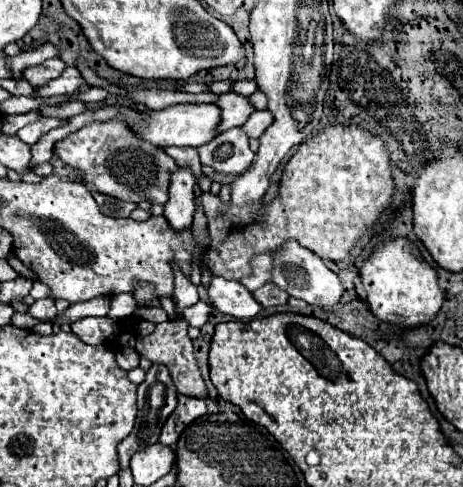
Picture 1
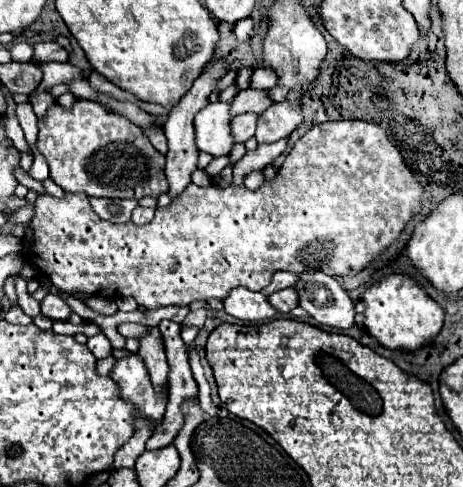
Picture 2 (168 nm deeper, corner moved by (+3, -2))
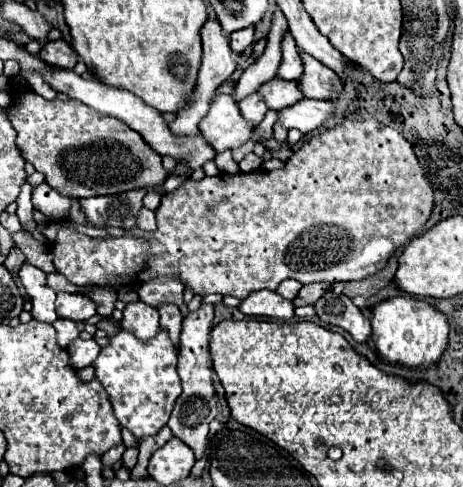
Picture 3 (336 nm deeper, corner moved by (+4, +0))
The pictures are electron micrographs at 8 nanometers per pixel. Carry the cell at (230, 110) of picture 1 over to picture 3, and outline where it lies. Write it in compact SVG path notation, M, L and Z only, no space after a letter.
M274 78L266 84L262 84L258 88L258 94L262 94L268 108L274 108L274 110L284 110L284 108L294 106L296 102L304 100L304 94L300 92L298 82L296 80L288 82L282 78Z

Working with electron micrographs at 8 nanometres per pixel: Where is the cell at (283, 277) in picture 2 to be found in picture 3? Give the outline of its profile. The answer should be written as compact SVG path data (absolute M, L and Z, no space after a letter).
M284 280L280 286L278 286L278 294L280 296L284 296L284 298L288 298L288 300L294 300L296 298L296 294L298 294L298 290L300 290L300 282L294 282L294 280Z

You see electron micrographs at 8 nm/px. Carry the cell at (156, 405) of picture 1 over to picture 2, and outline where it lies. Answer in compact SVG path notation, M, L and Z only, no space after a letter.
M151 328L151 332L145 338L141 338L141 350L137 354L145 362L145 368L153 380L155 392L165 392L169 362L165 358L165 348L161 344L161 332L157 328Z

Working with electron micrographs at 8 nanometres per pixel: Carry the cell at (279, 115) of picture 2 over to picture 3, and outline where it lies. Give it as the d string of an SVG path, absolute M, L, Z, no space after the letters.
M302 100L288 110L278 112L286 128L298 128L300 132L316 132L334 116L334 104L328 100Z

